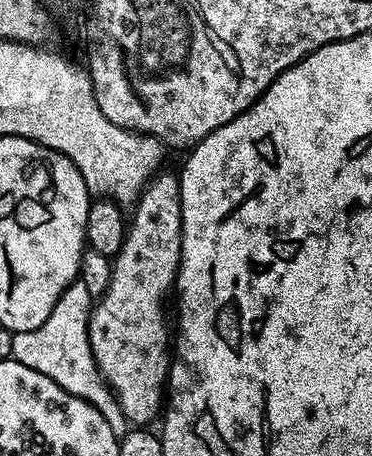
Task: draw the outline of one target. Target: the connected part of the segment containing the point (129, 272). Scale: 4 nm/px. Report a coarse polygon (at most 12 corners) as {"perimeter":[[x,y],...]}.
{"perimeter":[[179,176],[147,183],[88,341],[127,424],[164,407]]}

